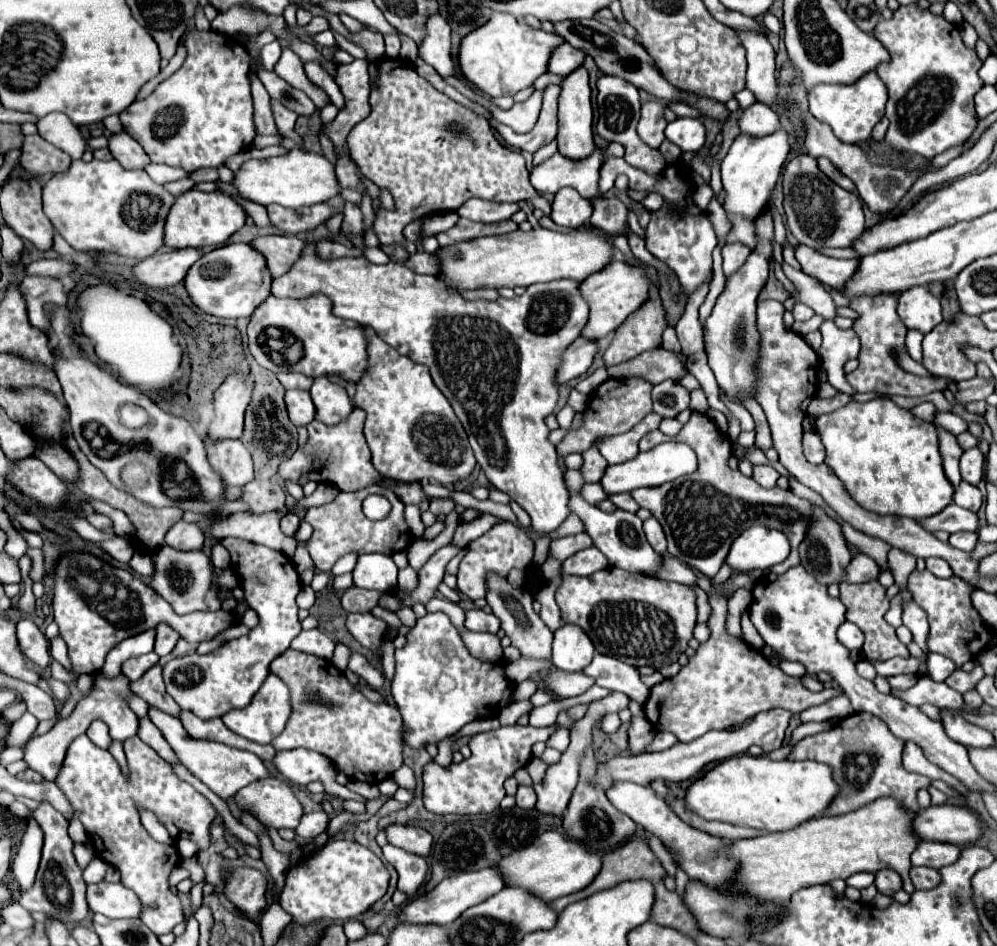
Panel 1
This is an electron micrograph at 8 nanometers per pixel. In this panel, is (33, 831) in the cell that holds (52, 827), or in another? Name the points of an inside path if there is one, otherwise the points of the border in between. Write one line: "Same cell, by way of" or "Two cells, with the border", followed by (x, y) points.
Two cells, with the border (19, 892), (32, 888), (42, 858), (42, 847), (44, 844), (43, 829), (35, 820), (35, 817), (31, 816)

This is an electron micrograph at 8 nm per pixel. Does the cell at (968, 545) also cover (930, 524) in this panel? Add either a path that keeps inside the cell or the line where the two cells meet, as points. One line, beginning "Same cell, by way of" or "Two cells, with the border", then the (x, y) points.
Two cells, with the border (951, 534), (960, 531), (978, 533)

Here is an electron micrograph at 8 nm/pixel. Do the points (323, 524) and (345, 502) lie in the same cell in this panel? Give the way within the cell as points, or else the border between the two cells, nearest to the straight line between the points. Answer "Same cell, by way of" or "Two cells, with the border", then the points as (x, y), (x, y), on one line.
Same cell, by way of (341, 519)

